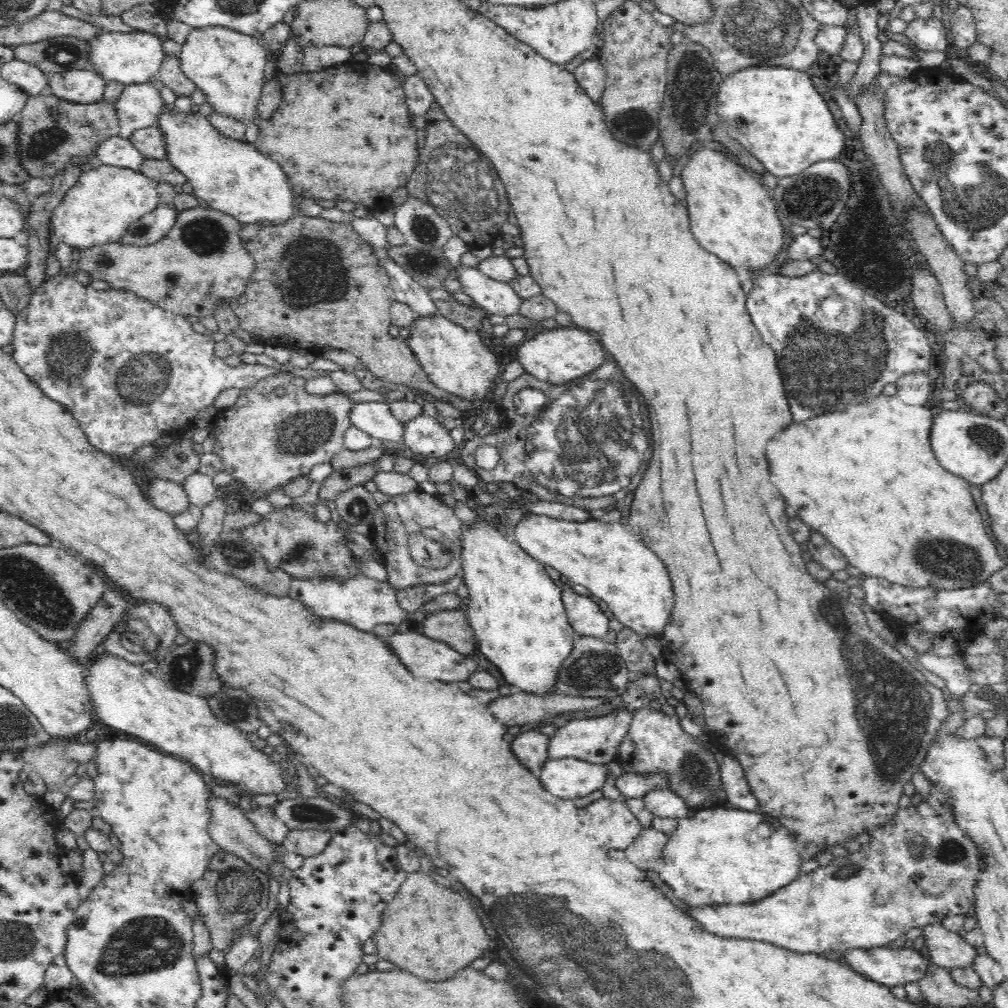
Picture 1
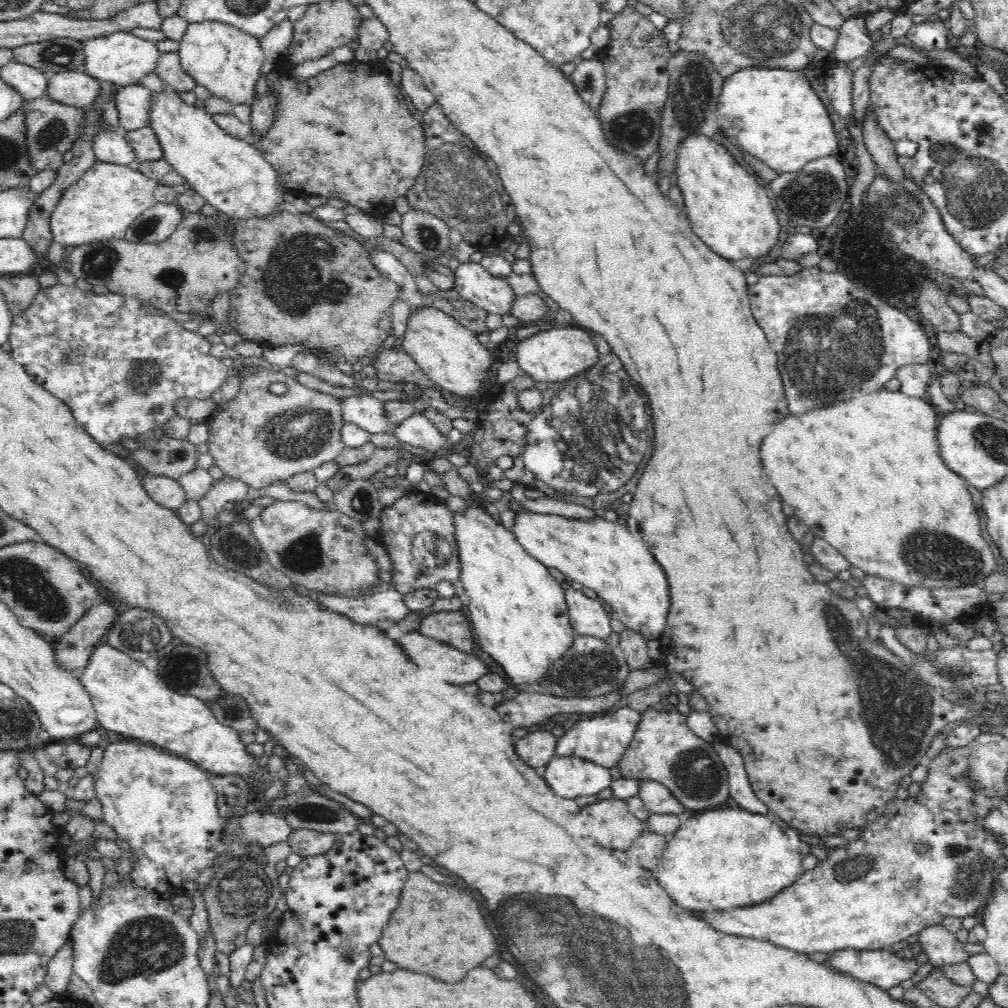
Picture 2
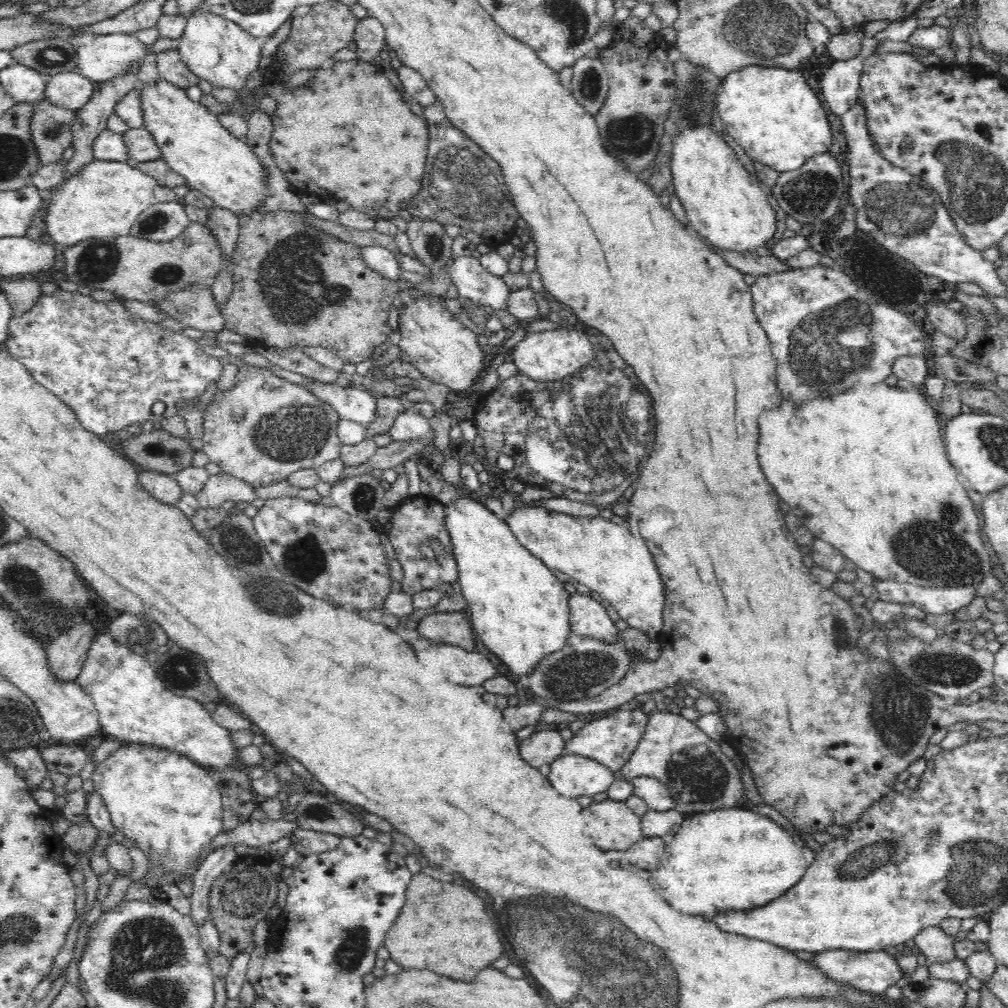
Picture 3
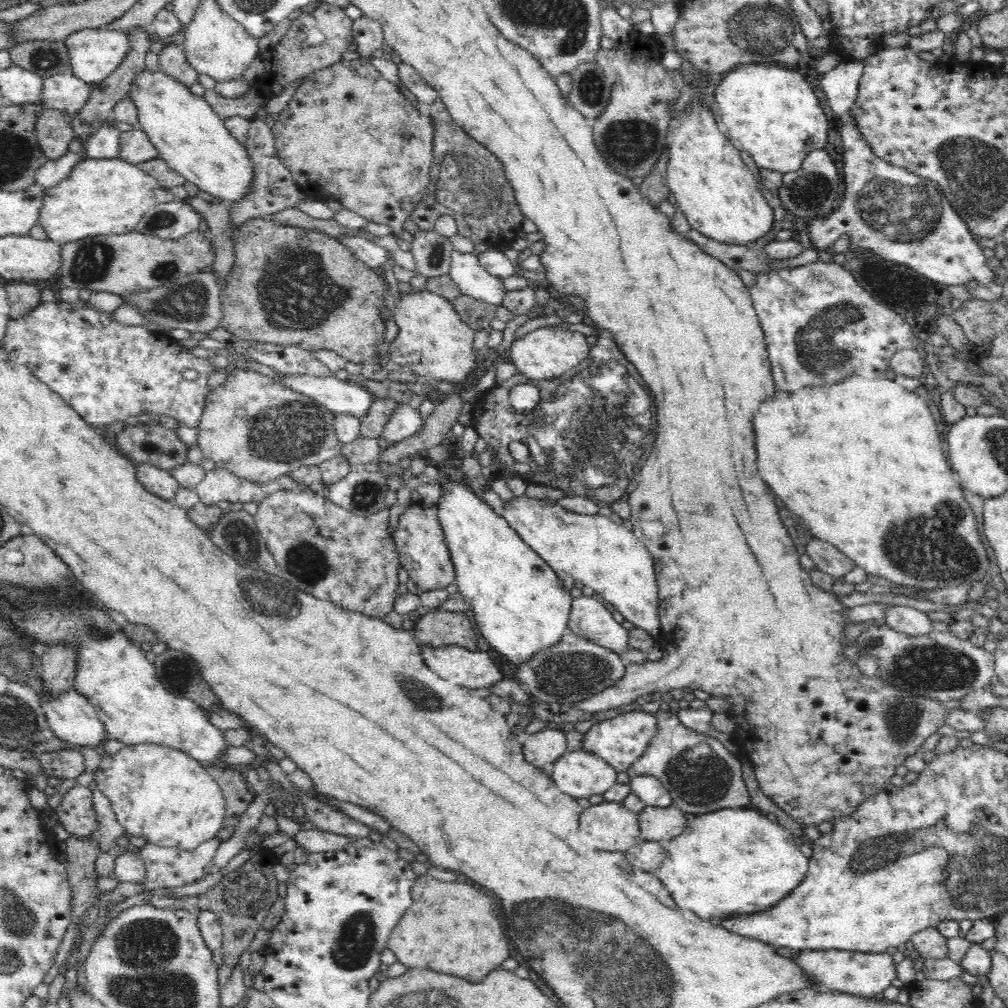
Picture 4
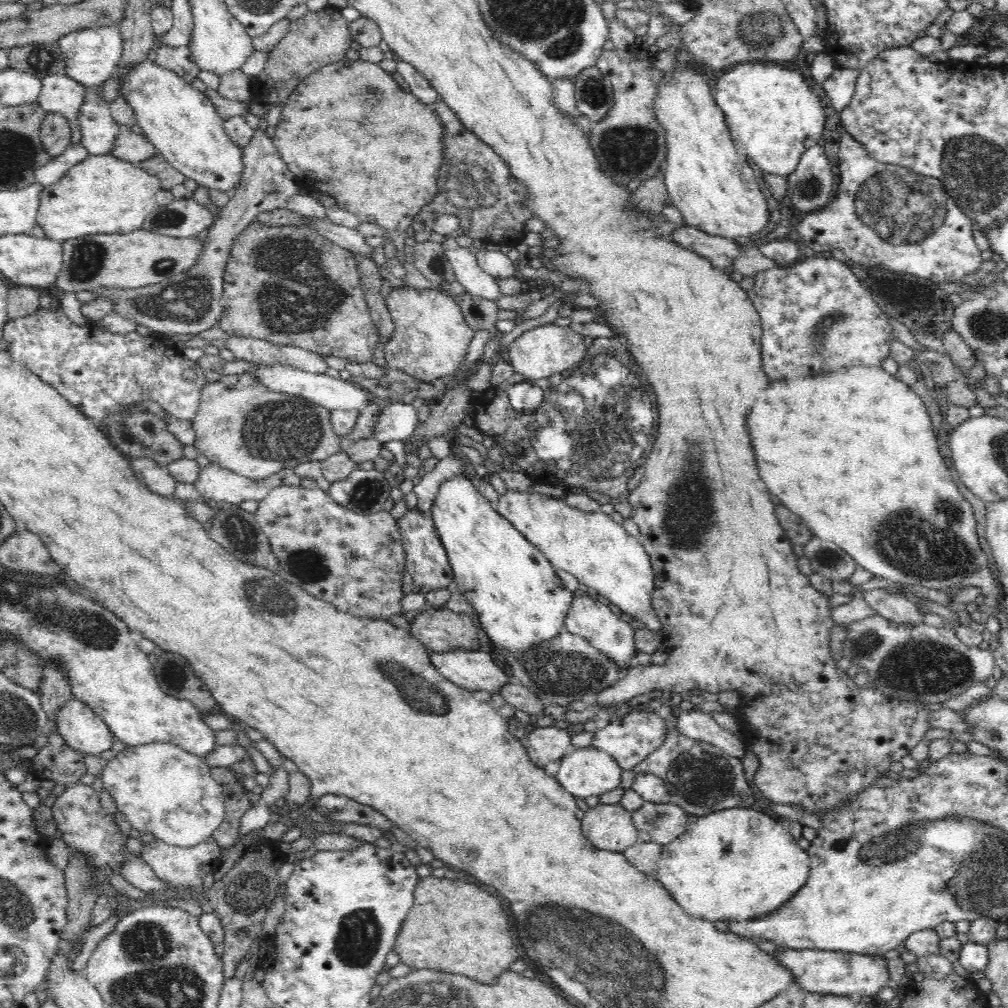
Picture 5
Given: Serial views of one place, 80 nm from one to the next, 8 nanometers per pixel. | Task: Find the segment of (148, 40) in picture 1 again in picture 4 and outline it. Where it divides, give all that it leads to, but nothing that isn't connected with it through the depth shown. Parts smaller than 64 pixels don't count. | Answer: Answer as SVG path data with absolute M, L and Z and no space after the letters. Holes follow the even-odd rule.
M88 28L73 32L64 41L70 53L72 73L84 82L94 85L104 80L122 64L124 56L130 52L128 34L121 30L106 30L105 28Z

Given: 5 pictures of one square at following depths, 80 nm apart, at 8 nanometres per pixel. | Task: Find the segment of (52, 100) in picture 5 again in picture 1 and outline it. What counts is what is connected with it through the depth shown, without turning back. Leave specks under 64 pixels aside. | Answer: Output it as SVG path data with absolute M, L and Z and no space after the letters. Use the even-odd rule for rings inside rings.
M68 69L63 73L47 73L47 77L52 94L73 103L102 101L108 84L96 70Z

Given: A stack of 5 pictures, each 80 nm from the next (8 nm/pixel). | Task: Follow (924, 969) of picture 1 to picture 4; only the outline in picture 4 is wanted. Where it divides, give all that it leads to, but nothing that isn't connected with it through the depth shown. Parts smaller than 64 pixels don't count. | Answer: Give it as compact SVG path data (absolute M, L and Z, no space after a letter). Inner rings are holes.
M802 950L792 957L802 971L812 979L812 986L820 986L822 990L834 993L848 993L873 998L875 994L882 994L886 988L892 986L896 977L896 965L892 955L888 952L867 953L858 951L830 950Z

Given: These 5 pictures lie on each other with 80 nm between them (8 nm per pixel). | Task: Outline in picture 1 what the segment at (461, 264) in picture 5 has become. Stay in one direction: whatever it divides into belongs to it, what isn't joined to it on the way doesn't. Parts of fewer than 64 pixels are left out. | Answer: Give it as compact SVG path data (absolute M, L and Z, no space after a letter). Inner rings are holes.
M479 267L459 269L458 280L462 290L472 297L475 307L489 315L513 316L519 312L522 299L508 282L488 278Z

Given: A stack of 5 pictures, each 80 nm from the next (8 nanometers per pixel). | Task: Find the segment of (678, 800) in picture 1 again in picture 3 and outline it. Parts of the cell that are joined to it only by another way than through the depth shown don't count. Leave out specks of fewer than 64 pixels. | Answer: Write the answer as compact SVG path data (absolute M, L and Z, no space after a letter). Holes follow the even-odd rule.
M641 776L631 780L634 786L634 795L638 796L649 808L654 811L675 810L676 802L670 795L668 788L656 777Z

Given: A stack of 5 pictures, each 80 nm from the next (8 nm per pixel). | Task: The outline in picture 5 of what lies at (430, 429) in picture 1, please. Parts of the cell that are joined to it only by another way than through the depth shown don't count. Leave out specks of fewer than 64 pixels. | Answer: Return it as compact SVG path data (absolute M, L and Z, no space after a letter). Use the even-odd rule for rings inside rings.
M388 403L382 408L374 426L372 438L385 444L392 441L407 441L419 425L418 412L411 404Z

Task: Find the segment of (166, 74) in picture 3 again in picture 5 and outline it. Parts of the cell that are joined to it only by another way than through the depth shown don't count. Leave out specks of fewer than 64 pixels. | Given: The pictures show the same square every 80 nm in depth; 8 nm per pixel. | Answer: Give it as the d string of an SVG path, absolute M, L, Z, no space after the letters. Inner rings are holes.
M160 45L157 49L155 63L162 68L175 72L188 83L191 83L201 71L187 46L173 47Z

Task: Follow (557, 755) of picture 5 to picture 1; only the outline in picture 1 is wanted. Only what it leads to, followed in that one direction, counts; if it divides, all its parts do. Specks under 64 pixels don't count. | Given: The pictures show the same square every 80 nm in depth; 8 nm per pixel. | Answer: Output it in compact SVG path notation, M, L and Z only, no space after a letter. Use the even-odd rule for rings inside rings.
M532 729L511 737L510 743L517 759L536 776L536 772L540 772L540 768L548 760L549 737Z

